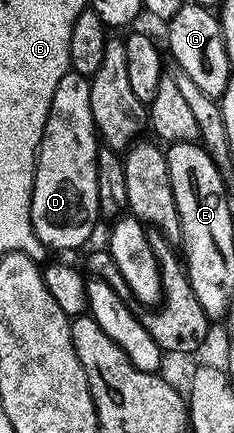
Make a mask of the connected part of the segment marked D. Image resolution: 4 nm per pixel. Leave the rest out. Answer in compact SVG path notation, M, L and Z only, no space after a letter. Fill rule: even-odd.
M73 72L60 76L60 84L56 84L52 108L44 124L42 142L38 146L30 201L32 228L42 245L51 251L74 250L94 234L94 225L100 221L96 196L96 156L99 149L100 139L92 120L89 78Z

